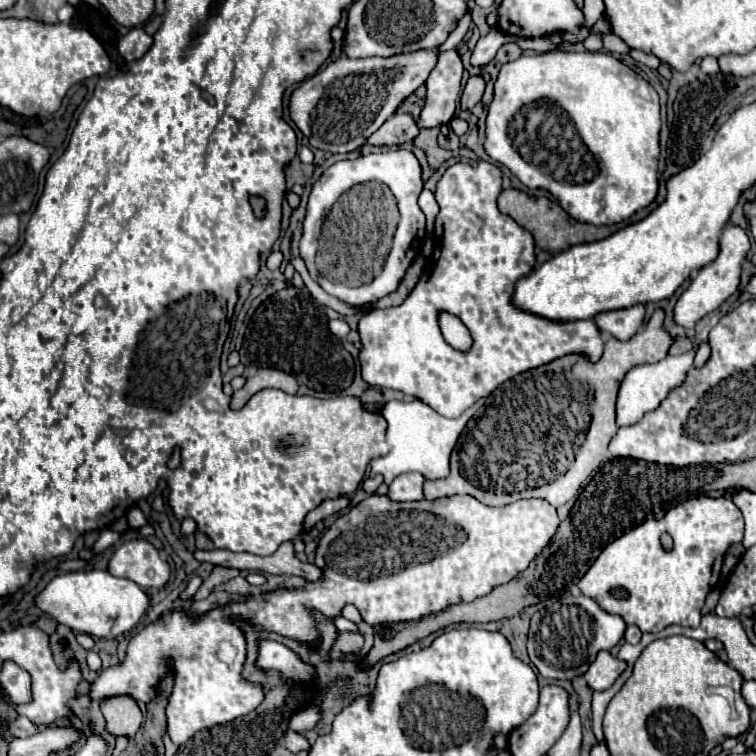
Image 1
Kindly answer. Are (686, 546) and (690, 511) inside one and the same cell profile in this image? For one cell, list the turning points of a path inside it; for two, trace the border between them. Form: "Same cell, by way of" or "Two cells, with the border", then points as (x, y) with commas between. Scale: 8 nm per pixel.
Same cell, by way of (688, 529), (697, 516)

